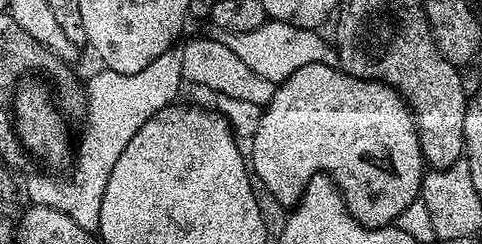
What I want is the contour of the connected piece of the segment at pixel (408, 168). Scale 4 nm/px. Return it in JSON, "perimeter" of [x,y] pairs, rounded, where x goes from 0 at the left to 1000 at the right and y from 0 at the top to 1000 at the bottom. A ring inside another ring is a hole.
{"perimeter":[[[633,262],[633,279],[616,279],[608,311],[577,340],[566,402],[544,439],[517,594],[517,680],[535,758],[546,758],[593,852],[610,848],[629,799],[641,721],[660,709],[678,713],[691,734],[720,840],[720,865],[766,934],[826,914],[828,889],[859,828],[863,840],[873,795],[882,668],[861,480],[844,418],[813,352],[734,320],[730,303],[716,303],[710,283],[691,270]]]}

